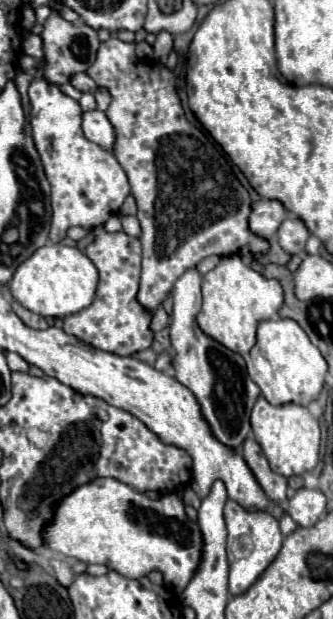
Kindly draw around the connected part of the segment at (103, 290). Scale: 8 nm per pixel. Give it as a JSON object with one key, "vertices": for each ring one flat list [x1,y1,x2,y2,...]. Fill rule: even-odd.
{"vertices":[[103,226,95,228,95,242,85,250,87,258,99,270,97,294,85,310,63,318,63,330,77,336,79,340,119,356,133,356,135,352,147,350,153,344,151,318,153,312,137,302,139,276,141,276,141,244,139,238,127,236,125,232,105,232]]}

